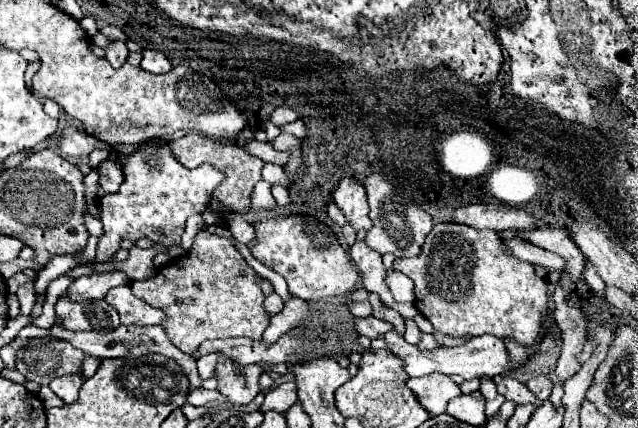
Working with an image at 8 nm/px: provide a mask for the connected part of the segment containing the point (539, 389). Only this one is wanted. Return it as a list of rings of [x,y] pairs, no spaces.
[[[540,374],[540,376],[532,378],[532,380],[528,380],[528,382],[526,382],[526,386],[528,386],[528,390],[530,390],[530,392],[534,392],[534,394],[536,394],[536,398],[538,398],[538,400],[548,400],[548,398],[550,398],[552,382],[548,380],[548,376],[546,376],[546,374]]]

